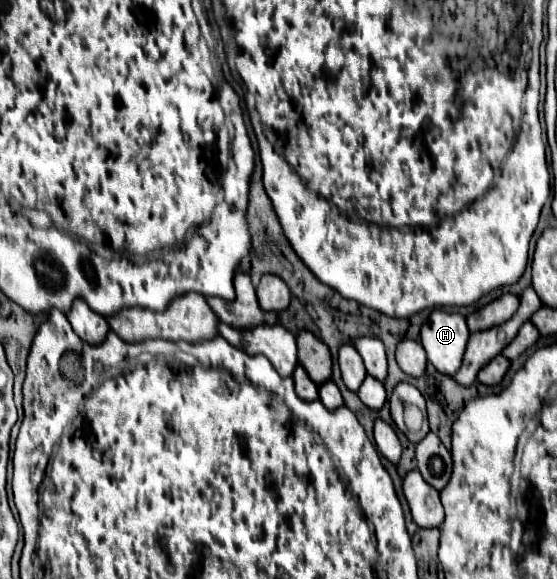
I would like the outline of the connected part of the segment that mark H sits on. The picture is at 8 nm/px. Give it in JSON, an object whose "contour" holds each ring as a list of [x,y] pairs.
{"contour":[[[434,309],[422,325],[420,341],[426,349],[428,361],[446,375],[456,375],[462,365],[466,343],[470,337],[466,319],[460,313],[446,313]]]}

